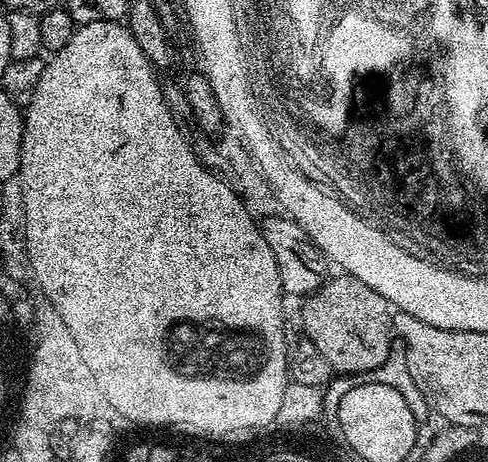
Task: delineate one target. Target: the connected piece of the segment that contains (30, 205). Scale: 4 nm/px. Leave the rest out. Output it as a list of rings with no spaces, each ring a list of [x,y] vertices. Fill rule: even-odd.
[[[94,22],[93,24],[85,24],[76,29],[75,35],[69,40],[69,44],[65,44],[65,48],[54,51],[46,59],[41,76],[37,80],[37,88],[33,92],[33,100],[25,108],[23,116],[23,139],[21,140],[21,161],[23,161],[23,178],[26,181],[26,200],[27,200],[27,233],[26,261],[29,264],[30,272],[37,272],[39,280],[43,283],[43,287],[47,294],[54,299],[55,306],[62,311],[63,318],[66,319],[67,325],[74,331],[75,339],[78,339],[79,347],[82,354],[86,357],[86,362],[90,363],[91,370],[95,372],[95,378],[99,381],[106,391],[107,398],[115,403],[124,414],[128,414],[131,418],[137,419],[140,425],[150,424],[150,427],[157,428],[161,422],[176,422],[177,424],[185,424],[186,427],[200,429],[201,432],[208,434],[221,434],[224,431],[237,430],[239,427],[252,426],[257,427],[257,414],[255,410],[251,410],[253,406],[281,406],[283,393],[283,339],[280,337],[280,321],[281,321],[281,299],[280,285],[281,276],[278,275],[277,260],[273,254],[269,244],[265,242],[265,236],[260,230],[260,223],[251,219],[251,214],[247,211],[247,206],[241,199],[235,198],[229,189],[226,181],[219,182],[220,175],[212,172],[200,162],[200,155],[191,151],[191,146],[187,143],[184,131],[173,120],[173,116],[167,107],[167,101],[163,95],[163,87],[160,79],[157,77],[157,71],[151,62],[145,56],[145,52],[141,52],[141,44],[137,44],[137,40],[133,40],[130,30],[127,29],[123,22]]]

